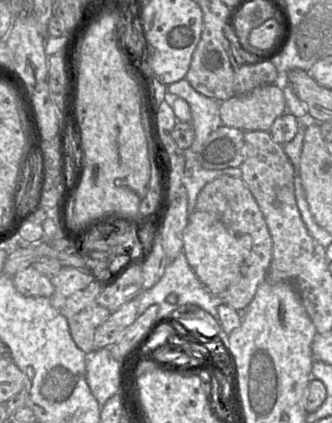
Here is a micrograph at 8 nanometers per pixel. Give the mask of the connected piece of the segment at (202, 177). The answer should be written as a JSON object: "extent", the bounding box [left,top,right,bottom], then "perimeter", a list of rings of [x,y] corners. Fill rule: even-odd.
{"extent":[182,149,242,214],"perimeter":[[[189,149],[184,152],[186,152],[186,162],[182,176],[182,185],[188,196],[189,214],[195,211],[197,196],[206,184],[224,175],[242,178],[240,167],[230,167],[223,170],[206,170],[198,163],[195,153],[189,153]]]}

